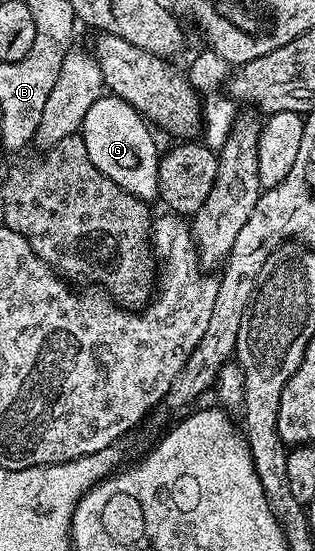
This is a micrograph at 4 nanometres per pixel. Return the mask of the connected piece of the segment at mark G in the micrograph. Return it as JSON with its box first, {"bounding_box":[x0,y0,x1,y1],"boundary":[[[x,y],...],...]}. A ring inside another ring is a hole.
{"bounding_box":[79,92,161,200],"boundary":[[[108,92],[102,93],[101,98],[87,108],[87,116],[83,116],[79,131],[81,139],[87,144],[87,156],[91,156],[91,164],[95,164],[103,176],[115,180],[119,188],[131,192],[131,196],[146,200],[158,197],[161,159],[152,132],[150,123],[142,118],[134,106]]]}

